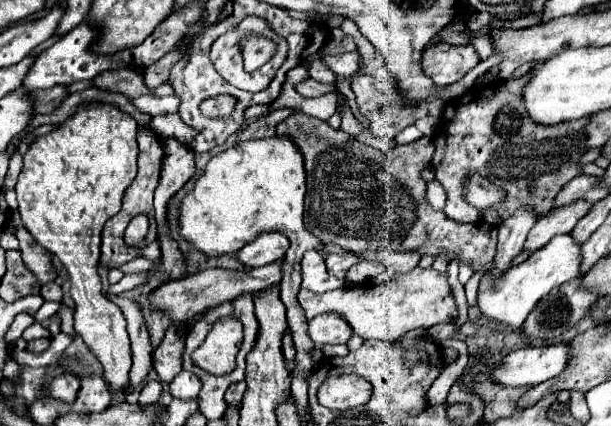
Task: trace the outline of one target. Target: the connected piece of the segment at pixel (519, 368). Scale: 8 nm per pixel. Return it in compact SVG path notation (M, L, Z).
M570 343L524 347L502 357L490 379L502 387L532 387L558 375L570 359Z

